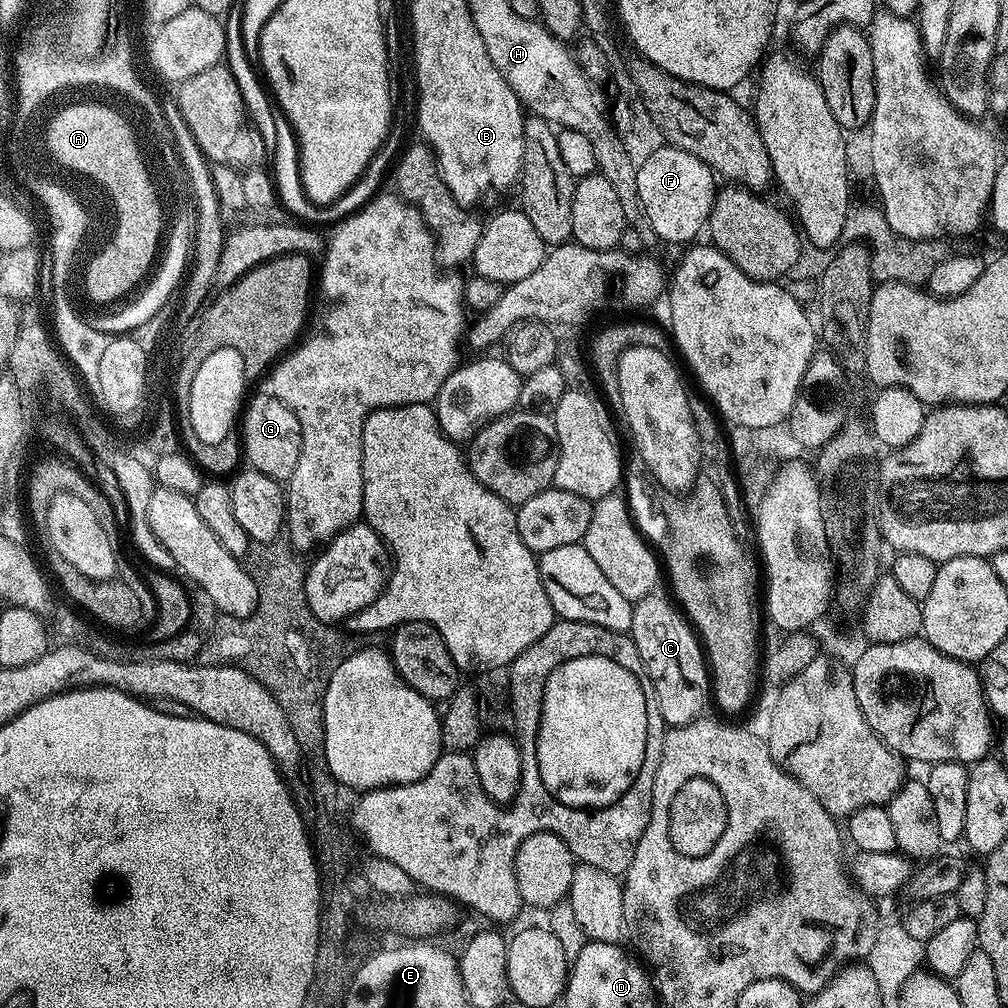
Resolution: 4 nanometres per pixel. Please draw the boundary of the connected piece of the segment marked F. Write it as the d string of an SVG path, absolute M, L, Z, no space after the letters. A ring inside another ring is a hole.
M659 148L654 150L654 154L650 154L650 158L638 165L638 197L647 218L650 218L650 225L661 241L668 243L669 240L672 244L687 245L697 239L695 236L699 232L701 235L705 231L712 201L718 191L718 184L715 182L717 183L712 169L698 158L694 158L694 154L681 148Z

